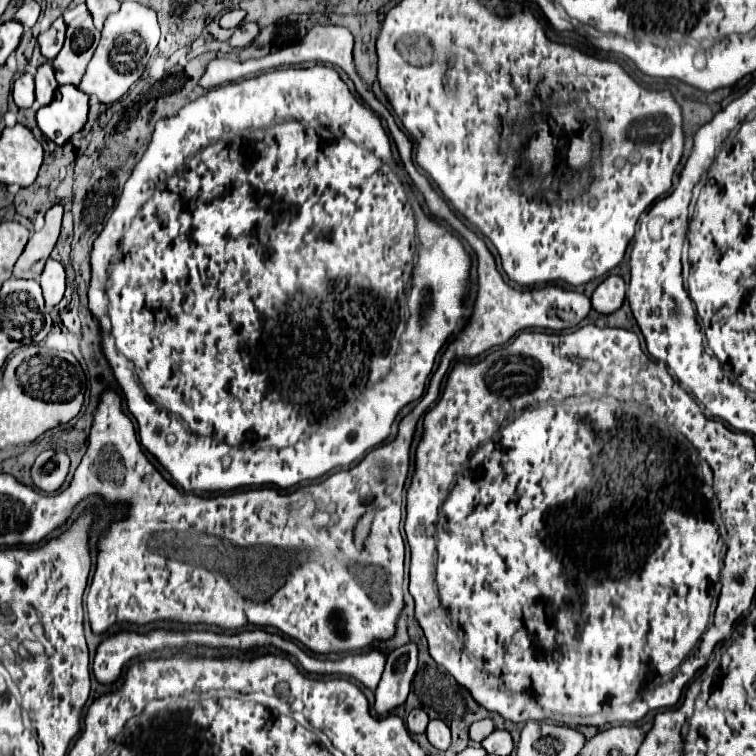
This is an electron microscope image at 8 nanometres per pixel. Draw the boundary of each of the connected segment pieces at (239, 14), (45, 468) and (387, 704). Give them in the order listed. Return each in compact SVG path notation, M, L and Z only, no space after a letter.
M232 10L232 12L226 12L220 20L220 26L222 28L236 28L238 24L242 24L246 12L244 10Z
M46 450L34 460L30 468L30 478L38 490L50 494L64 484L68 468L70 468L70 458L66 456L66 452Z
M408 642L390 652L382 680L376 688L376 704L374 704L376 714L386 716L396 706L404 704L416 668L418 668L418 646L414 642Z

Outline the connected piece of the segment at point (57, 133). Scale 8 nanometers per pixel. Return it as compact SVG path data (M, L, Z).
M60 86L54 100L36 114L38 128L54 144L64 146L72 134L80 132L88 116L88 96L76 86Z

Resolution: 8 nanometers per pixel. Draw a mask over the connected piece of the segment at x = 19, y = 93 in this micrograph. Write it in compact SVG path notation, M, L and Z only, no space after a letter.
M24 74L14 82L12 98L18 108L30 108L34 104L34 78L32 78L32 74Z

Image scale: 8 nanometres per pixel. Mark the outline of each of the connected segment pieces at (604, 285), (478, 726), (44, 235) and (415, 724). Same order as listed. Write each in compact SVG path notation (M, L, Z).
M608 276L604 278L598 288L592 294L592 308L600 314L612 314L618 310L624 302L626 284L620 276Z
M484 718L484 720L478 720L478 722L474 722L472 726L470 726L470 738L474 740L474 742L482 742L490 732L494 732L496 730L496 724L494 724L494 720L490 720L490 718Z
M54 204L46 212L46 224L42 230L34 232L20 254L16 266L14 266L14 276L16 278L34 278L42 274L42 268L60 236L60 220L62 220L62 206Z
M416 708L416 710L412 710L408 714L408 730L412 734L424 734L428 722L430 722L430 718L428 718L428 714L422 708Z

